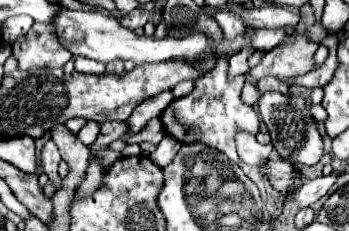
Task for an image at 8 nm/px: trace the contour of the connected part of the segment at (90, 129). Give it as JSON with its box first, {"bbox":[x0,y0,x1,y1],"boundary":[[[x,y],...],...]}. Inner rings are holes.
{"bbox":[79,120,101,144],"boundary":[[[87,120],[87,124],[79,130],[79,140],[83,142],[83,144],[93,144],[93,140],[97,138],[97,134],[99,134],[99,128],[101,128],[101,124],[99,122],[95,122],[95,120]]]}

